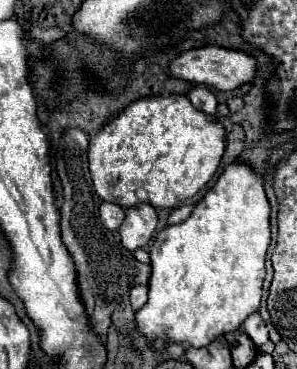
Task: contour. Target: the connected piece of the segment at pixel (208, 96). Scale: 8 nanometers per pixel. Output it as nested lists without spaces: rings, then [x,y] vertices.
[[[195,86],[187,92],[187,98],[191,100],[191,104],[197,108],[197,110],[203,110],[207,114],[215,114],[217,112],[217,98],[215,94],[205,88],[205,86]]]

